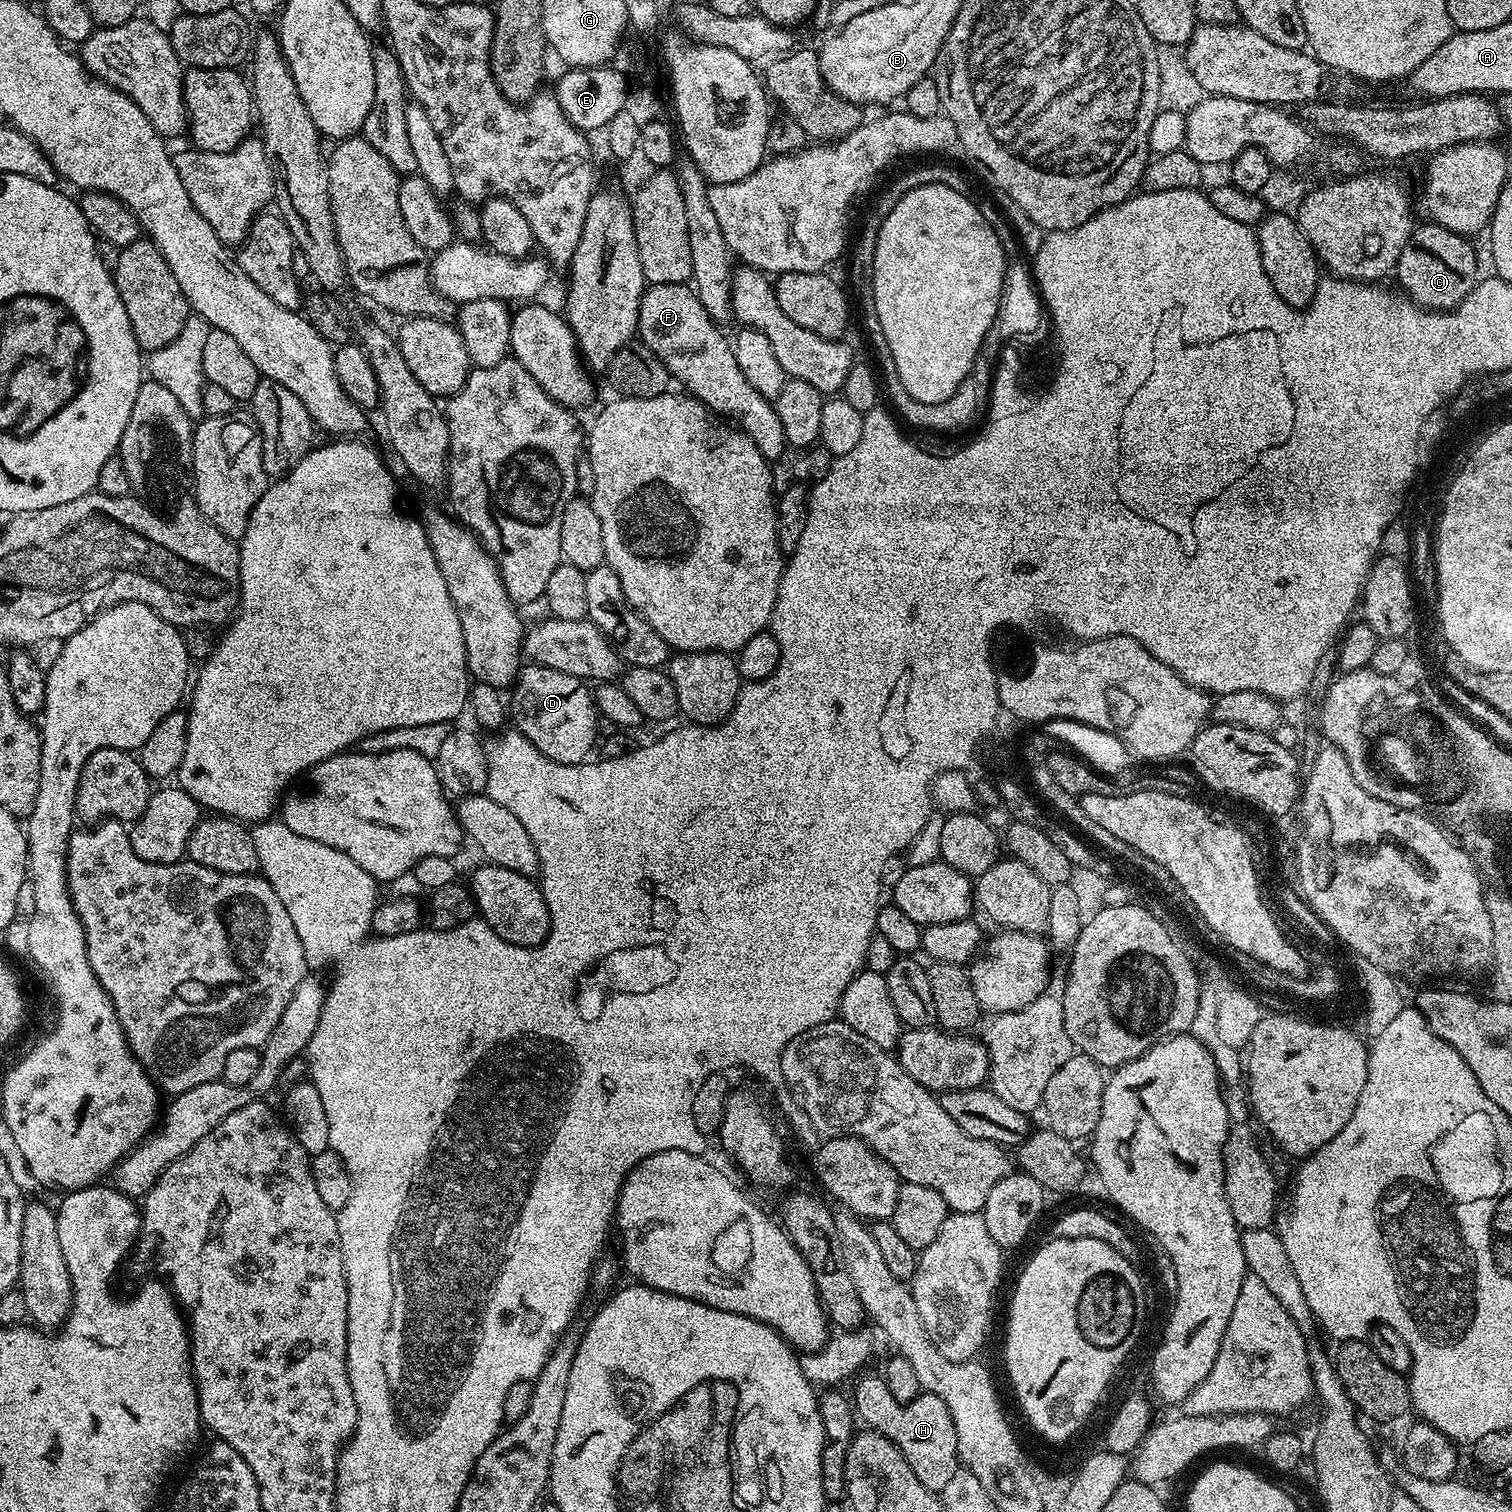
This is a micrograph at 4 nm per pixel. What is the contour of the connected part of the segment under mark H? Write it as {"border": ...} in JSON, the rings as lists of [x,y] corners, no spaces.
{"border":[[[861,1375],[855,1381],[855,1384],[857,1383],[856,1393],[851,1393],[850,1396],[855,1415],[859,1419],[861,1416],[868,1423],[865,1425],[869,1429],[882,1433],[887,1440],[894,1442],[900,1448],[900,1453],[904,1455],[906,1462],[910,1462],[910,1470],[914,1470],[918,1482],[922,1482],[922,1486],[926,1486],[926,1490],[939,1494],[946,1486],[946,1482],[953,1477],[954,1472],[962,1466],[958,1454],[958,1434],[954,1434],[954,1418],[950,1418],[950,1410],[946,1406],[946,1402],[942,1402],[942,1398],[938,1398],[932,1392],[921,1391],[920,1395],[901,1405],[894,1398],[894,1394],[890,1394],[883,1375],[863,1376]]]}

